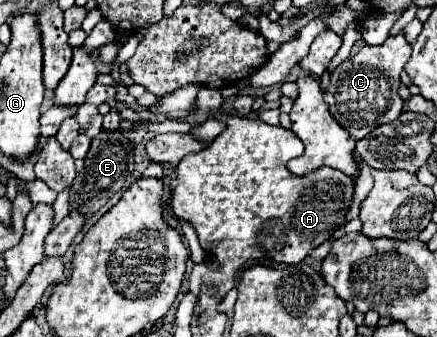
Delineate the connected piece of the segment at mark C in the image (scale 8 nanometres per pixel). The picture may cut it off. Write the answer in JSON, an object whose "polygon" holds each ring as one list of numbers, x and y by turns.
{"polygon":[[404,31,388,37,382,45,366,45,355,55,350,55,340,67,330,73,330,85,324,91,324,101,330,107,332,117,348,131,350,137,362,139,382,123,390,123,404,113,404,101,398,95,402,85,400,75,412,45,406,41]]}

